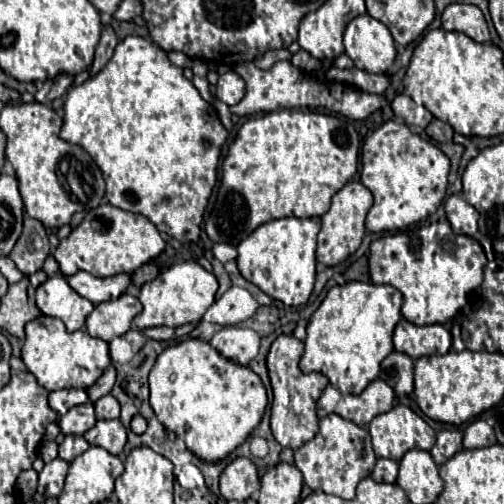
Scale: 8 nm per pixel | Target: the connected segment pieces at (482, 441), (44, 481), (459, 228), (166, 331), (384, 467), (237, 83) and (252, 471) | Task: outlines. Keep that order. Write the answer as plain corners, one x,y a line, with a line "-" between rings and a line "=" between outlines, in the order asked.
475,419
475,421
471,421
465,427
465,433
463,433
463,445
465,445
465,449
479,449
479,447
495,445
495,443
497,443
495,431
493,431
493,427
487,421
=
59,457
45,463
43,471
39,473
39,489
37,489
37,493
41,497
59,497
59,493
63,491
63,485
65,485
67,469
69,469
69,463
59,459
=
459,193
449,195
445,201
447,219
457,235
475,235
477,233
477,211
471,207
=
185,325
185,327
179,327
179,329
173,329
173,327
151,327
151,329
145,329
145,333
147,333
151,339
167,341
167,339
183,337
183,335
187,335
191,329
193,329
191,325
=
377,459
377,465
375,465
371,477
375,481
379,481
379,483
395,483
397,469
399,469
397,461
393,461
393,459
=
235,71
223,73
217,81
217,99
219,97
229,107
237,105
245,97
245,81
=
247,457
233,459
219,477
219,489
227,501
249,499
259,489
259,477
257,477
255,463

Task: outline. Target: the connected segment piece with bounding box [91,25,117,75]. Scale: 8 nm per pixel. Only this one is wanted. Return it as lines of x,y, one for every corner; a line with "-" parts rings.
105,25
101,31
101,39
95,51
95,59
93,59
93,67
91,67
91,75
95,75
97,71
101,71
101,67
105,67
105,63
111,59
113,49
117,45
117,33
113,31
111,25

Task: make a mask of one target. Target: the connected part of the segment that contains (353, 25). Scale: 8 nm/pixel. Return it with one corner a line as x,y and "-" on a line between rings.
367,13
349,21
343,45
355,67
369,73
385,73
397,55
389,29

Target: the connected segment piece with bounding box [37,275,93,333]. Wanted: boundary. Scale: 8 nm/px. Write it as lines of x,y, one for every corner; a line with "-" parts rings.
53,275
53,277
49,277
45,283
41,283
41,285
37,287
37,307
41,309
43,315
61,319
61,321
65,323
65,329
67,329
69,333
71,333
71,331
77,331
77,329
83,329
87,315
93,311
93,303
87,301
85,297
77,295
63,275

